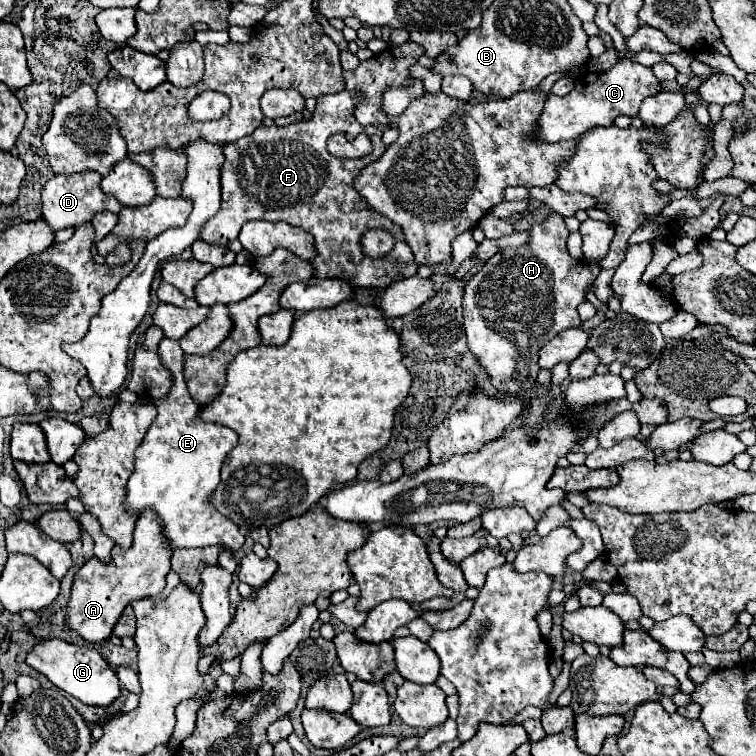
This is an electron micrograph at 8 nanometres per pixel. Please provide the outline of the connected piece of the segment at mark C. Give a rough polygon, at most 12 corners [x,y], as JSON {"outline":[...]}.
{"outline":[[621,58],[549,94],[537,138],[561,142],[635,116],[653,70]]}

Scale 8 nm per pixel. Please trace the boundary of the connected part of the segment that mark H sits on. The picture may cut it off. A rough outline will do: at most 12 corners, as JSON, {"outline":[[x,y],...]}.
{"outline":[[563,218],[495,254],[465,286],[467,346],[521,396],[539,348],[581,326],[599,270]]}

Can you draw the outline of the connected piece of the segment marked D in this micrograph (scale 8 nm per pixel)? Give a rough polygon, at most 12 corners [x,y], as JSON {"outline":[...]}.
{"outline":[[93,170],[53,176],[43,218],[53,230],[81,226],[123,204]]}

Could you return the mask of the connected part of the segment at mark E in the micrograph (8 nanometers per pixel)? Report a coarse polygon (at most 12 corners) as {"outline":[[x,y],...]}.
{"outline":[[163,338],[167,400],[135,450],[125,506],[157,510],[173,550],[239,550],[211,506],[227,426],[203,422],[185,352]]}

